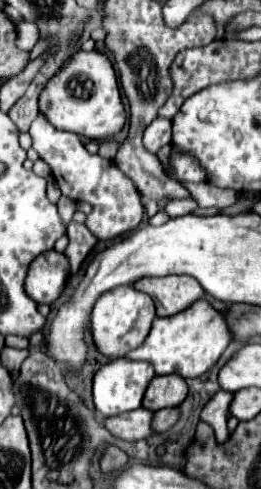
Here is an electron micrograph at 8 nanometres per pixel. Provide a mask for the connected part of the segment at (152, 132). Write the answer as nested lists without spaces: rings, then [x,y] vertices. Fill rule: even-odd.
[[[155,119],[147,129],[145,129],[145,135],[143,135],[143,145],[149,153],[157,153],[163,145],[169,145],[171,143],[171,121],[167,119]]]

